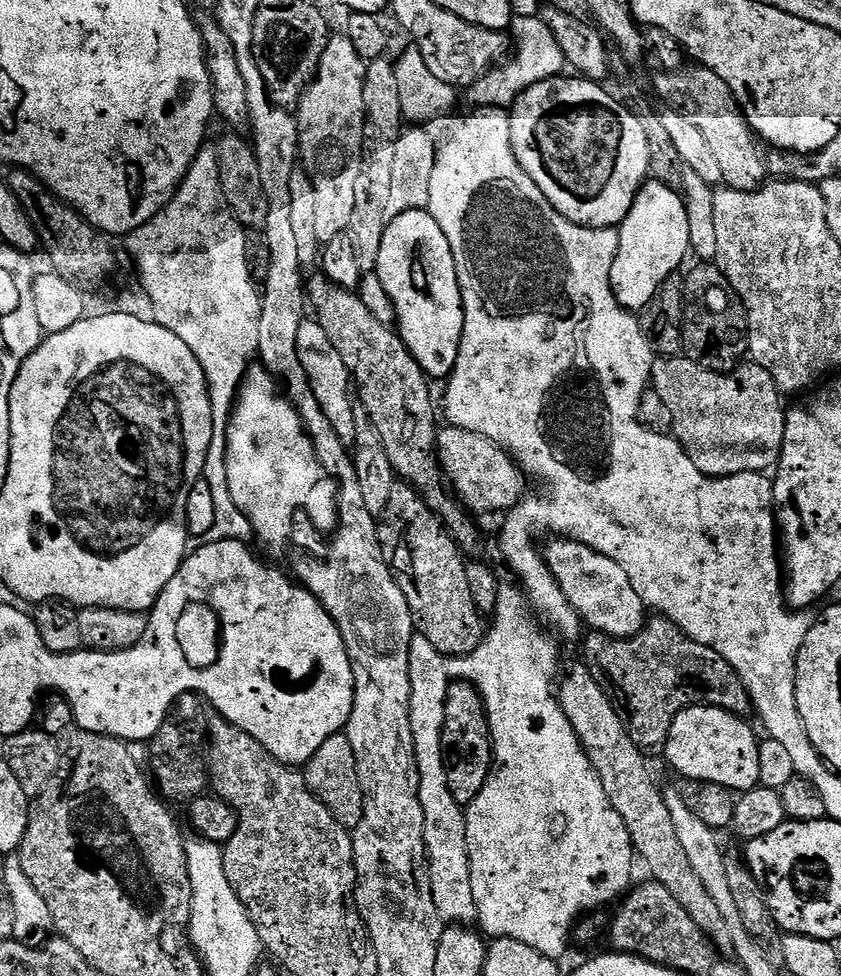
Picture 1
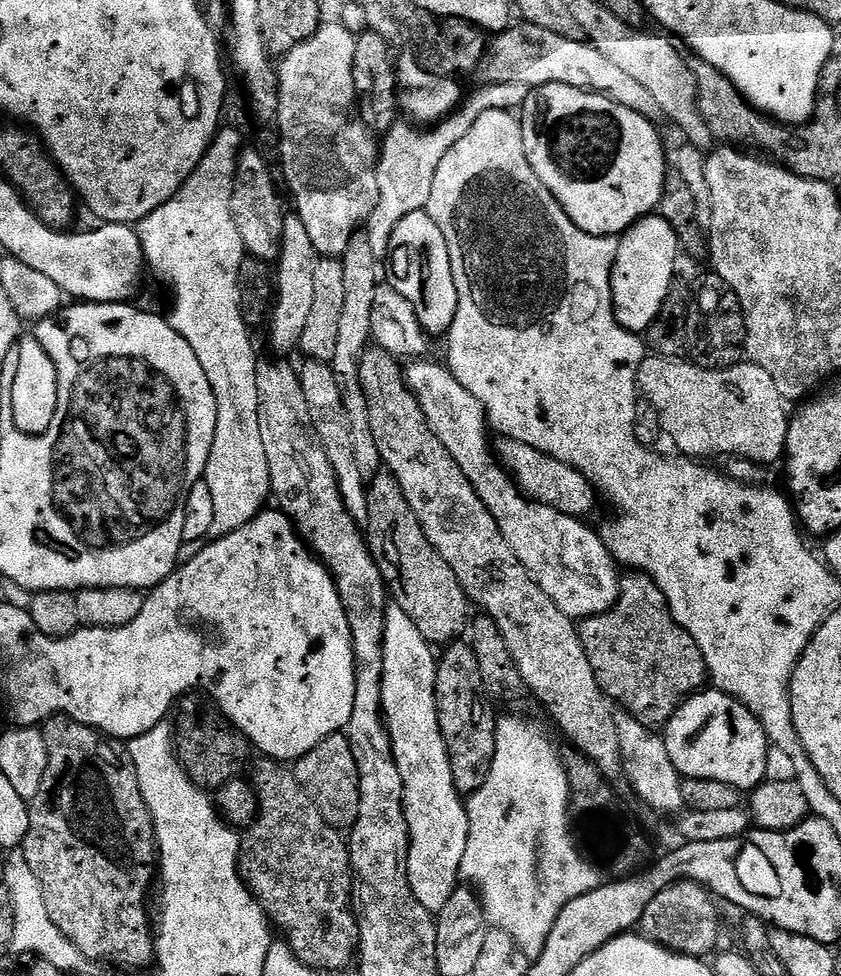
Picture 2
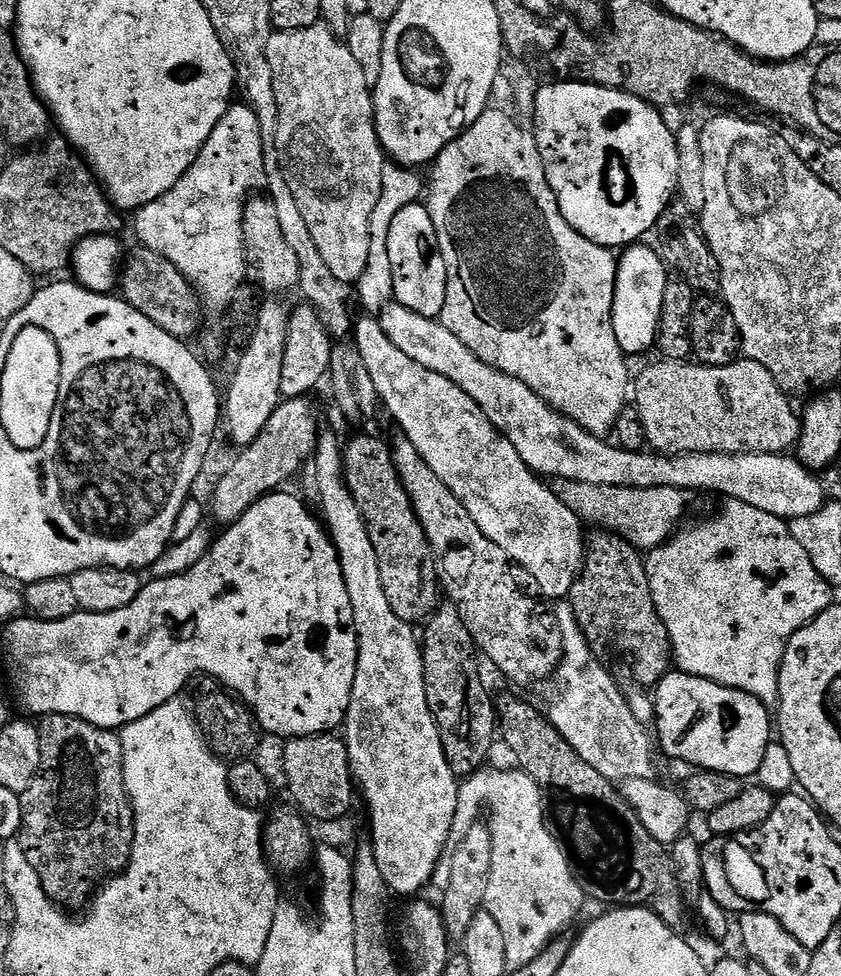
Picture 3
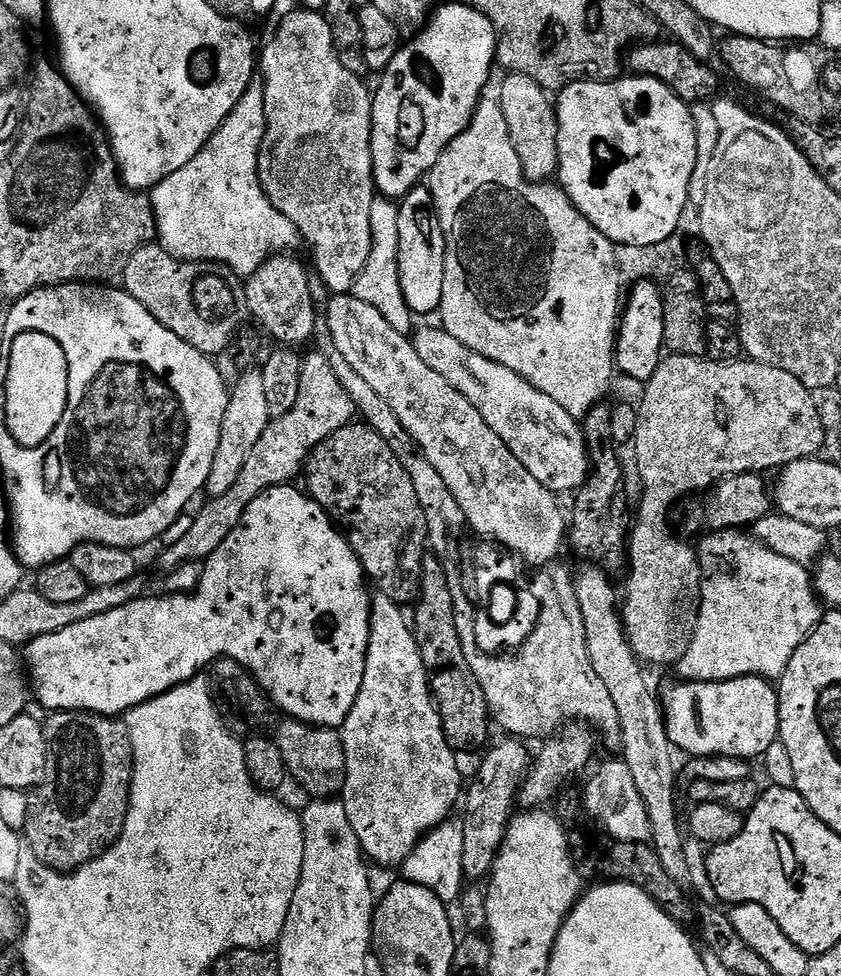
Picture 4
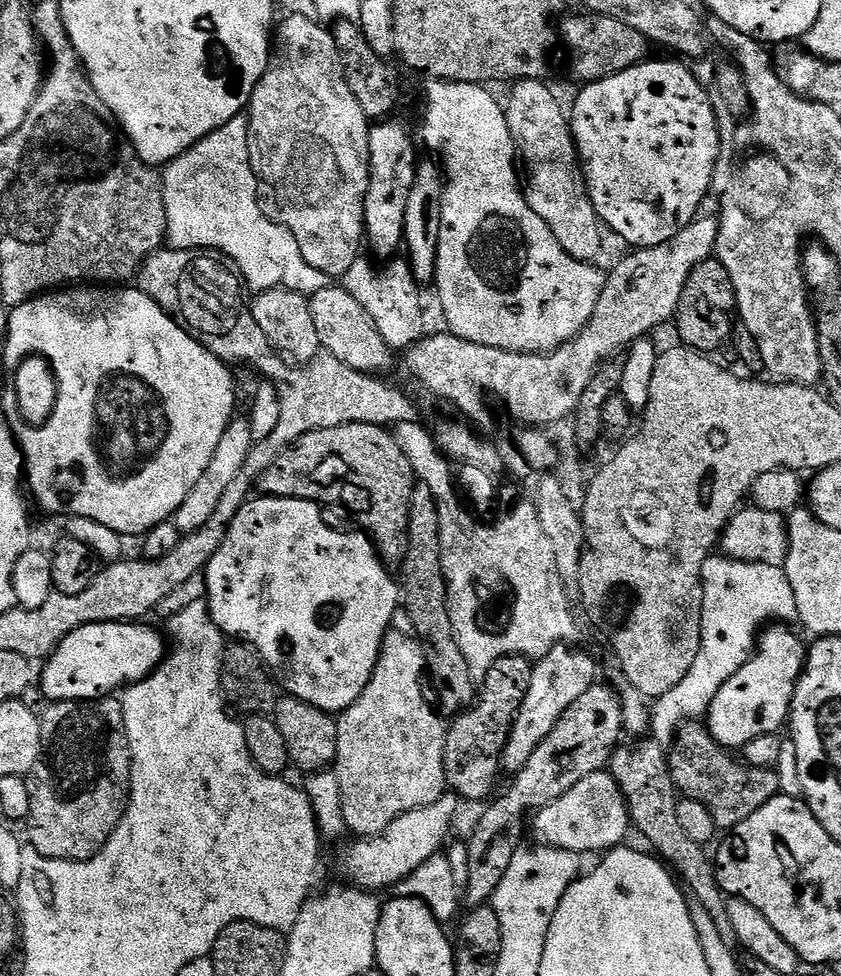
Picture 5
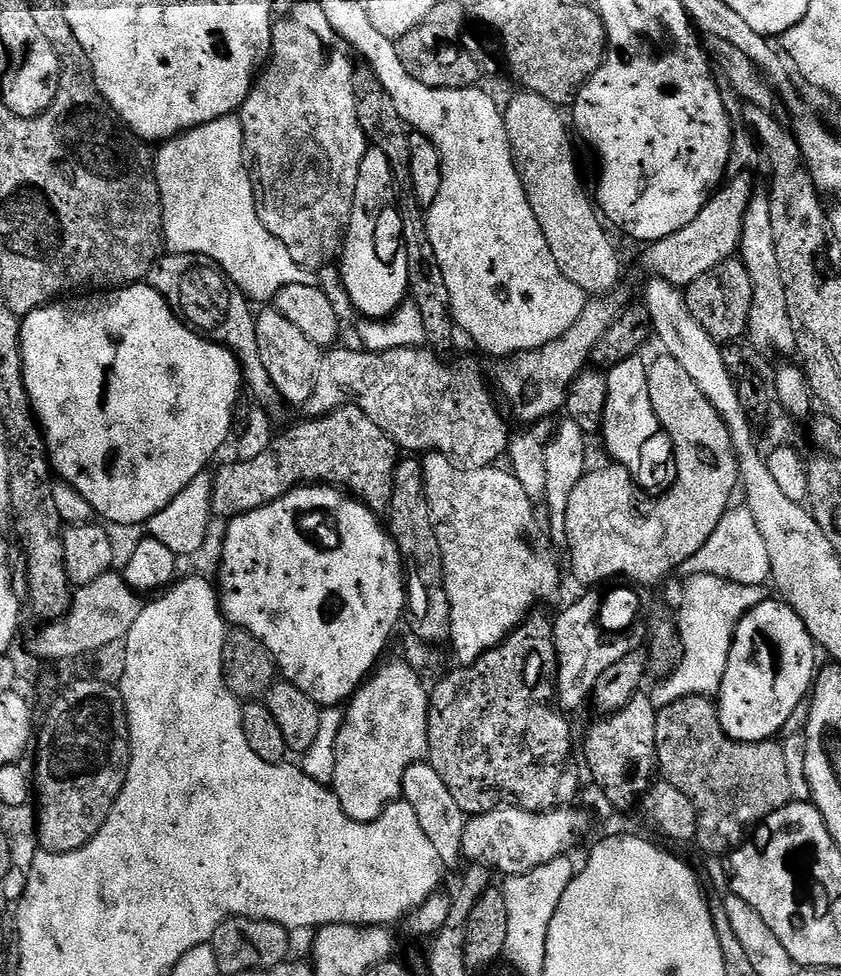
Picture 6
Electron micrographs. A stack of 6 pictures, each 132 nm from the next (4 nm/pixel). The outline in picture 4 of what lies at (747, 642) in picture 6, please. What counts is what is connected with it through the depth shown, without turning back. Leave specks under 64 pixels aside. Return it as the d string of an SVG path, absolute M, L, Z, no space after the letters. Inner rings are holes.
M763 676L676 682L663 694L662 707L673 749L681 748L692 756L752 760L763 757L780 734L780 697Z

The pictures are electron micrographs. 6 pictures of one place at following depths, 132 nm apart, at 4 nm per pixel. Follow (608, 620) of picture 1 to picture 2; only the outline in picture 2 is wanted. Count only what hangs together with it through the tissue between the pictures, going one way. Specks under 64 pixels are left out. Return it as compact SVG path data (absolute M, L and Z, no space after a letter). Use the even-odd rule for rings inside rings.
M412 362L409 363L412 365L407 365L408 389L418 398L418 402L422 406L434 434L442 442L442 446L446 446L446 450L450 450L450 458L454 458L454 462L458 462L462 474L466 474L466 478L474 486L478 498L482 498L486 510L490 510L490 514L498 522L498 530L502 534L502 538L506 538L510 550L514 550L518 562L522 562L522 566L526 566L526 570L538 582L538 586L542 586L542 590L546 590L546 594L554 602L554 606L558 606L558 610L562 610L573 620L579 622L588 619L589 616L597 616L612 609L620 594L622 576L620 572L616 573L617 565L612 559L612 552L604 544L603 535L597 529L595 532L594 529L587 528L584 525L587 523L583 519L567 516L550 506L529 500L516 487L515 480L508 475L503 464L498 462L490 440L488 444L490 429L484 415L484 407L480 405L478 398L474 398L474 394L470 394L470 390L466 390L466 386L462 386L462 382L458 382L458 378L454 378L452 371L443 363L424 363L428 362Z

